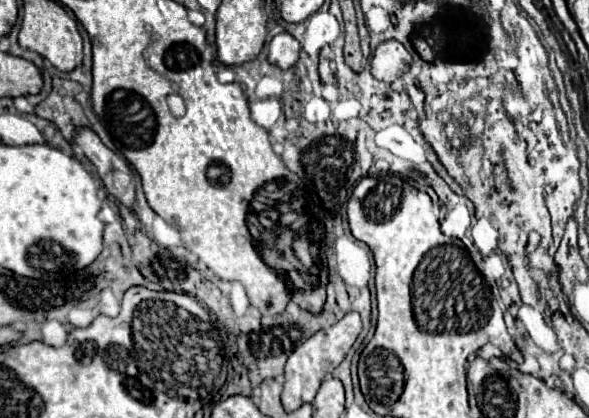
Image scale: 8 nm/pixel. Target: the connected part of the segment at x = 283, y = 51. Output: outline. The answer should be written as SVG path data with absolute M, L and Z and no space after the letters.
M281 32L269 44L269 62L279 66L281 70L287 70L297 62L299 50L301 50L299 42L291 34Z

